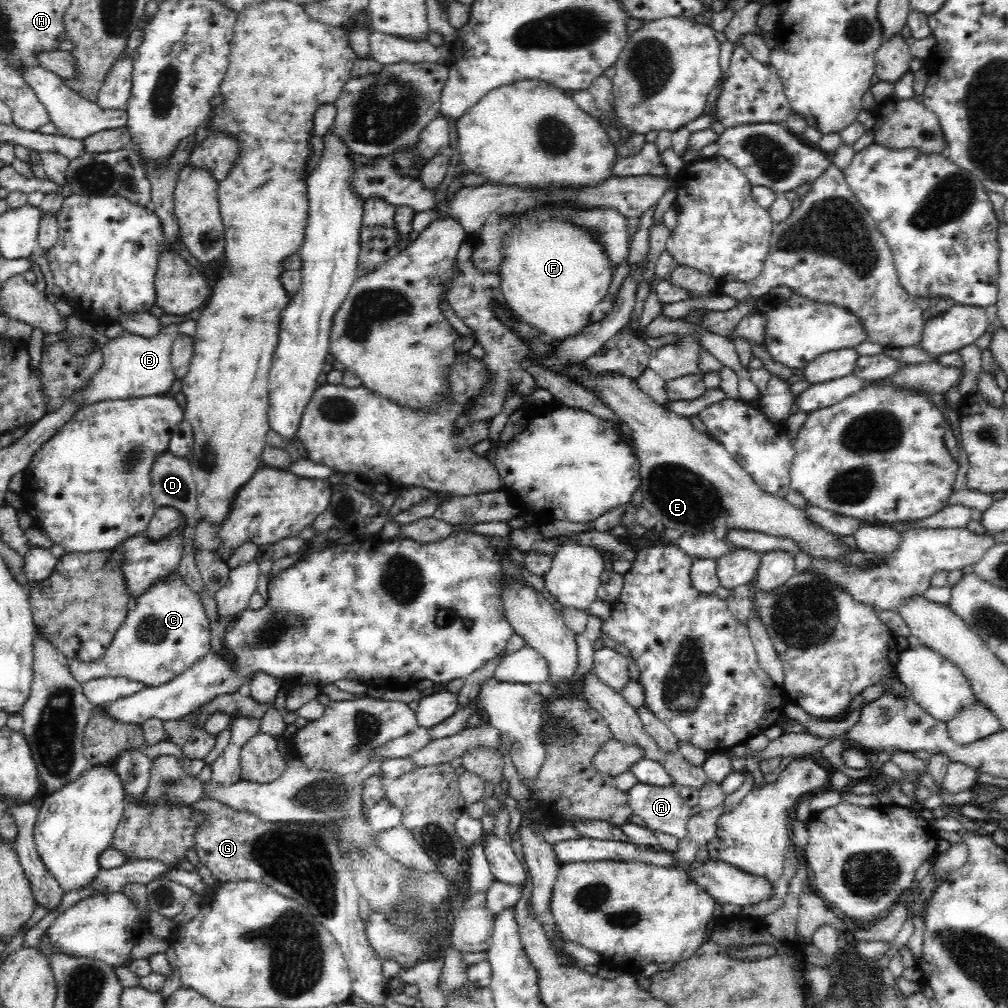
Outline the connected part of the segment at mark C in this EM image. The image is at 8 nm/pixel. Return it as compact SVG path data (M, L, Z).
M180 576L170 582L152 586L135 605L131 605L128 618L114 635L108 650L98 661L69 661L72 678L81 685L94 678L124 677L142 682L146 687L158 687L183 673L195 662L211 652L212 622L202 602Z

